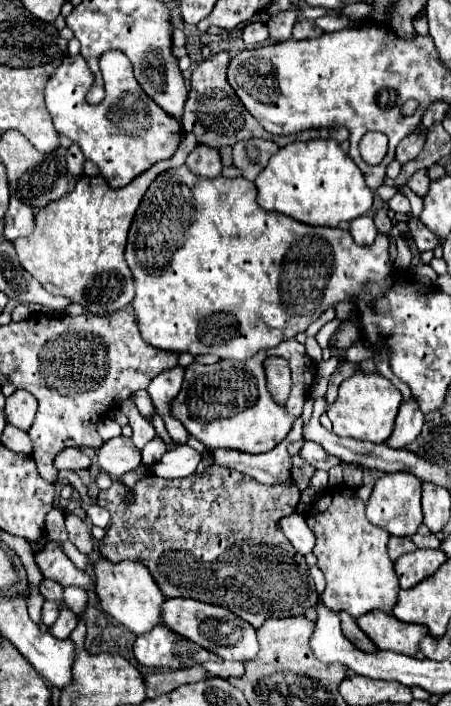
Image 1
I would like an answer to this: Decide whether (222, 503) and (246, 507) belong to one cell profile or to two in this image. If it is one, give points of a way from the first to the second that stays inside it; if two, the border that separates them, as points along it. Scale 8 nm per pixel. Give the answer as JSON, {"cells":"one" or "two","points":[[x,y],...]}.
{"cells":"one","points":[[231,515]]}

